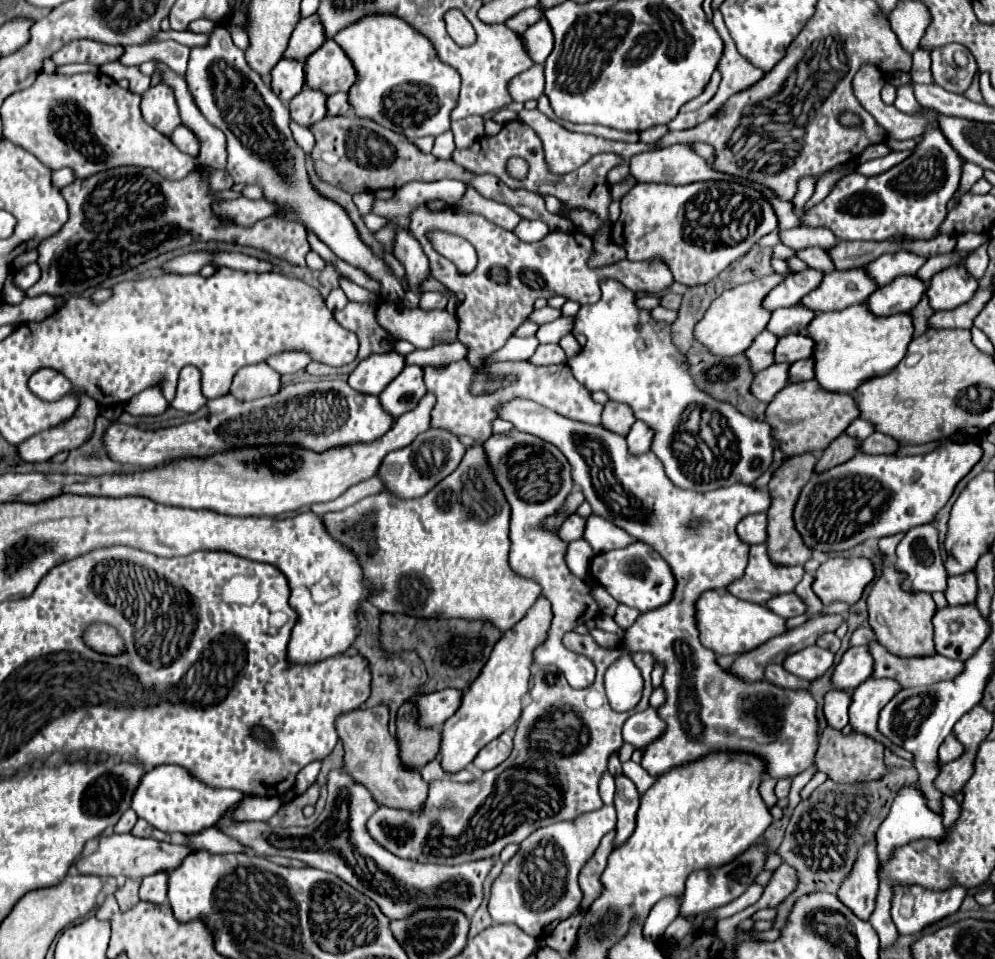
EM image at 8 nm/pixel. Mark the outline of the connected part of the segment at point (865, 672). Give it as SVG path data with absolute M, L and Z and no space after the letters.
M852 646L844 652L840 664L832 674L834 688L854 690L858 684L872 676L872 654L868 654L868 646Z

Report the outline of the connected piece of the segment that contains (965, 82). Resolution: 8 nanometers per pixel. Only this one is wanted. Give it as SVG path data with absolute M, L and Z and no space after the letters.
M948 44L932 50L932 78L944 90L964 94L976 72L976 60L962 44Z

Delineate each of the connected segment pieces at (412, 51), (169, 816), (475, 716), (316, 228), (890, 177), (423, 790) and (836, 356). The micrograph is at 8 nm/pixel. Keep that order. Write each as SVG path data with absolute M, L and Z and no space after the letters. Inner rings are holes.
M368 14L368 18L360 18L360 22L354 22L352 26L340 30L334 40L344 50L348 50L348 56L358 70L358 80L350 88L350 106L354 108L356 116L370 118L394 132L400 132L408 136L410 142L422 136L440 136L442 132L450 130L450 112L458 102L460 74L452 66L444 64L438 58L434 44L418 30L408 26L408 22L390 14ZM410 86L416 88L416 96L404 92L404 88Z
M164 764L152 768L144 774L134 798L132 810L138 818L144 818L148 824L162 832L180 832L186 836L198 834L206 828L216 826L216 822L224 816L224 812L240 800L236 790L212 790L192 778L184 768L174 764Z
M540 596L528 610L528 614L524 614L524 618L516 626L512 626L512 630L502 634L500 642L492 650L488 664L482 668L472 686L464 692L460 708L442 726L442 748L438 758L444 772L458 772L466 768L488 742L498 738L518 720L522 710L522 696L528 692L534 648L546 642L550 622L550 602Z
M216 26L206 46L194 46L190 52L188 90L196 98L196 106L208 122L220 128L228 138L228 164L226 170L236 184L260 184L266 200L274 200L288 212L284 218L296 220L310 228L338 258L364 270L380 282L380 296L392 302L402 302L404 290L398 278L390 274L380 256L372 256L370 248L358 238L358 232L344 212L332 200L322 198L308 182L304 168L304 152L296 146L288 128L290 114L284 104L272 94L270 86L256 74L244 60L244 52L234 46L230 32L224 26Z
M930 126L914 154L900 166L880 176L862 176L858 172L842 178L834 190L801 217L801 226L830 228L840 240L888 240L904 234L916 240L928 240L938 234L946 218L946 204L958 190L962 158L948 144L942 130Z
M380 704L366 710L354 710L336 720L336 730L344 742L344 770L352 774L356 782L362 782L372 790L378 804L388 808L402 808L416 812L422 808L424 798L428 796L428 784L422 780L420 772L408 768L400 760L398 738L388 732L390 708Z
M854 304L840 312L822 312L808 326L808 336L816 342L816 380L830 392L854 392L868 378L888 374L904 358L912 340L914 324L910 314L892 316L870 314L866 304Z

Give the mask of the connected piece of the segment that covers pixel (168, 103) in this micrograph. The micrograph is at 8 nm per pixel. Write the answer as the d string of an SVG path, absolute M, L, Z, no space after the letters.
M164 82L150 86L150 90L142 94L140 110L142 110L144 120L166 136L170 136L174 128L180 124L180 112L176 110L176 98L172 94L172 88Z

